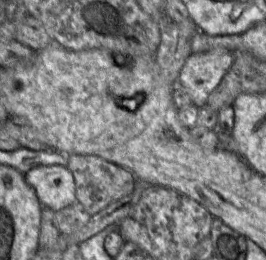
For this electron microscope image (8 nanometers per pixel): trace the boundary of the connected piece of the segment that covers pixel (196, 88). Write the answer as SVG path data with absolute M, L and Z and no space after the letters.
M213 50L191 54L182 67L178 86L189 94L192 105L206 106L211 92L218 86L234 62L234 54L227 50Z

